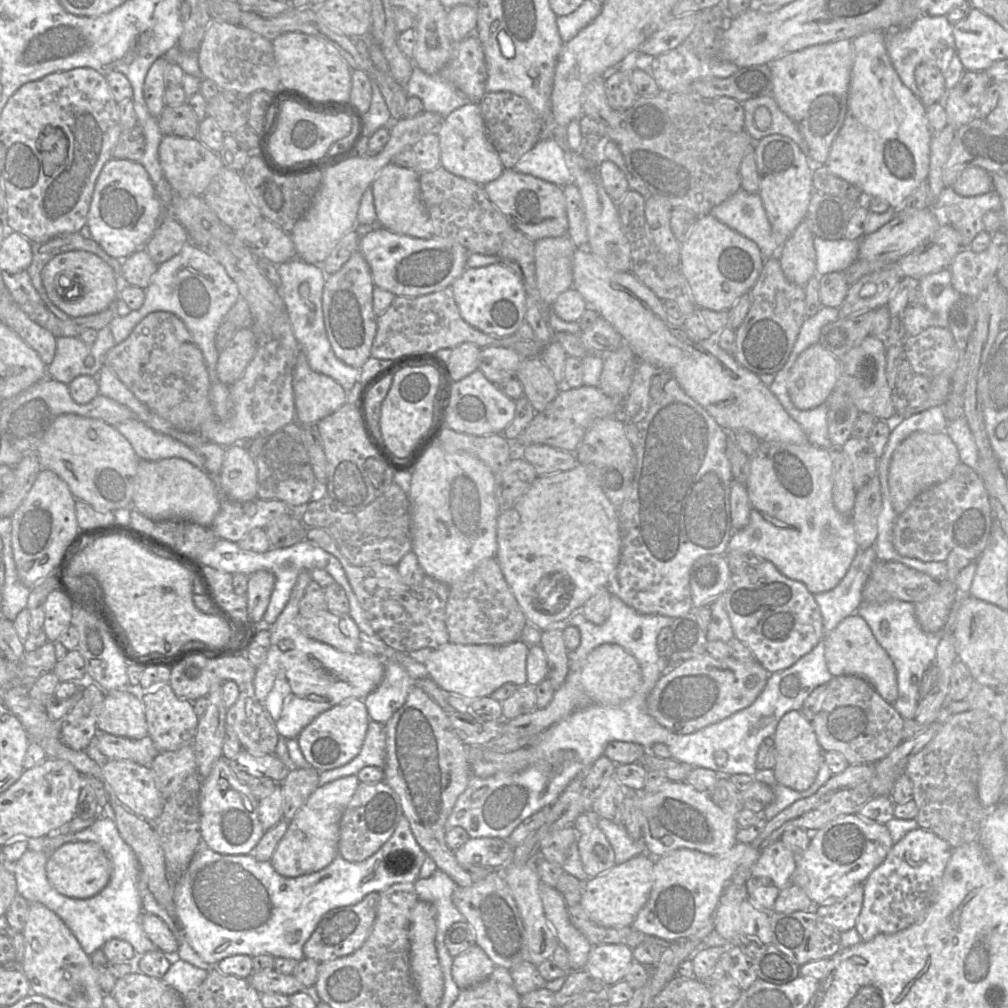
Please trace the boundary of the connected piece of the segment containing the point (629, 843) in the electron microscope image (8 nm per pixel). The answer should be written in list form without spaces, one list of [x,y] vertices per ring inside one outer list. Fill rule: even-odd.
[[[596,818],[596,825],[606,835],[613,848],[615,864],[622,864],[637,855],[647,853],[643,837],[632,839],[622,822],[615,823],[605,818]]]

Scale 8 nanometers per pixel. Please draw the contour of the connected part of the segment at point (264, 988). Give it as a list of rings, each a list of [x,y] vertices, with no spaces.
[[[273,968],[253,972],[249,977],[249,982],[259,993],[278,993],[290,996],[305,990],[292,974],[282,974]]]

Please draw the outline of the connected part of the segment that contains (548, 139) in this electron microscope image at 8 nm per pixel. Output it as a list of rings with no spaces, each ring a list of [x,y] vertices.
[[[543,135],[513,169],[560,187],[573,183],[573,177],[566,165],[564,150],[550,135]]]

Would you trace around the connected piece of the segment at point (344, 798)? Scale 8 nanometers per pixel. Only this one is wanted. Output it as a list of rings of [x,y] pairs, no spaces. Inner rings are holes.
[[[356,775],[344,776],[318,786],[297,811],[279,841],[270,863],[284,877],[297,877],[327,867],[339,854],[340,820],[352,799],[359,780]]]

